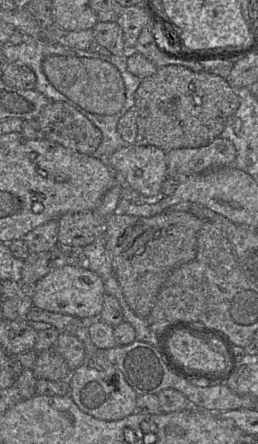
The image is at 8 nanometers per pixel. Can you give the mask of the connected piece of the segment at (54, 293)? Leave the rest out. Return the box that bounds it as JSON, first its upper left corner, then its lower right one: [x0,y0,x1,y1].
[30,264,104,321]

